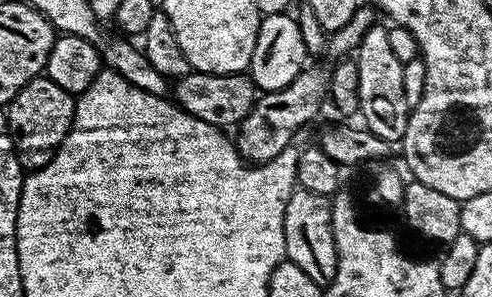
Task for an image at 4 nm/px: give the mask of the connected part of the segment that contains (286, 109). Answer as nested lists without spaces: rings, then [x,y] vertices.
[[[310,64],[300,72],[300,76],[296,76],[296,80],[292,80],[292,84],[288,84],[288,88],[265,91],[236,127],[238,155],[251,164],[270,162],[280,156],[280,152],[295,141],[294,133],[298,126],[308,125],[317,116],[322,101],[327,101],[329,81],[330,70],[327,67]]]

